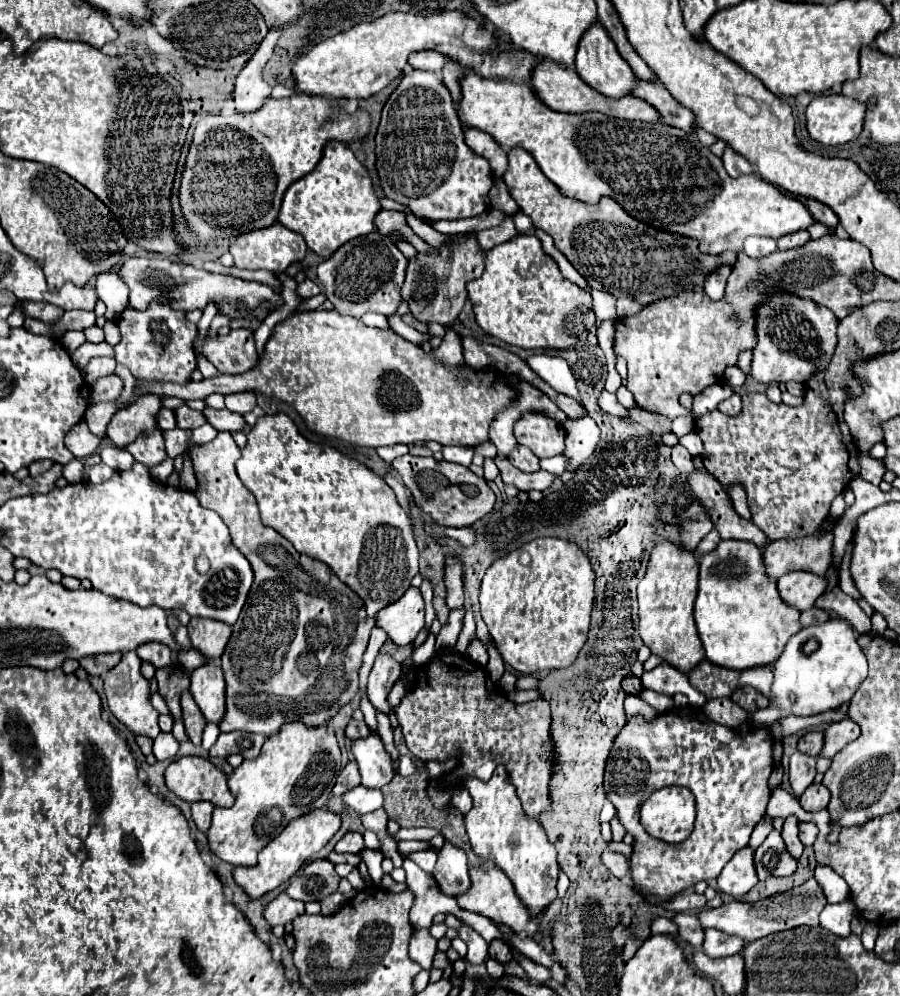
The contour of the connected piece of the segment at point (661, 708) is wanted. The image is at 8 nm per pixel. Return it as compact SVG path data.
M640 691L636 697L642 699L644 703L648 703L650 707L654 707L658 713L666 713L666 711L672 711L672 709L674 709L672 697L658 695L658 693L654 693L654 691Z

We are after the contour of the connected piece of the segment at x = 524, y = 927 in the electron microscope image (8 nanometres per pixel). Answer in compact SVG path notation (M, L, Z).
M488 861L486 865L482 865L478 869L470 869L470 879L472 879L470 891L466 891L464 895L458 895L456 897L456 901L458 901L458 905L462 909L474 911L474 913L480 913L484 917L490 917L490 919L494 919L498 923L504 923L504 925L512 927L512 931L516 931L516 933L518 931L526 931L528 935L534 935L538 931L538 923L540 923L542 915L530 917L528 909L516 897L512 883L504 877L504 873L492 861Z

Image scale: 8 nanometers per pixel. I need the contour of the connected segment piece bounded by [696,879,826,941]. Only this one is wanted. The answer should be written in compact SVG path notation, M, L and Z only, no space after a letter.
M810 879L800 887L778 893L774 897L766 897L762 901L756 901L756 903L730 901L730 903L716 907L716 909L704 909L696 917L700 919L702 929L712 927L712 929L718 929L726 935L742 937L744 941L754 941L754 939L766 937L770 933L794 929L794 927L800 927L800 925L810 925L810 927L818 925L818 915L824 909L824 905L826 905L826 897L824 897L820 885L816 883L816 879Z

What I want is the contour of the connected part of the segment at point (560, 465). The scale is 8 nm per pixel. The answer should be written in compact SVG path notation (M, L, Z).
M558 455L558 457L552 457L552 459L544 459L544 461L540 461L540 469L560 477L562 473L566 473L566 457Z

